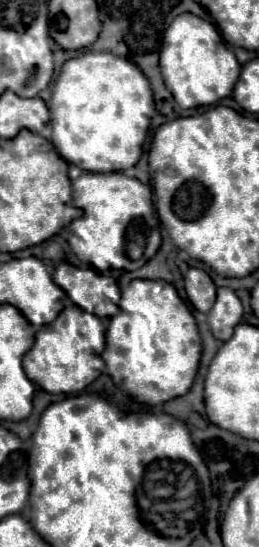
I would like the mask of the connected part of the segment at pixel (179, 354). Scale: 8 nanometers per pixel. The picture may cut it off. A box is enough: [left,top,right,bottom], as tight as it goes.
[102,279,200,407]

